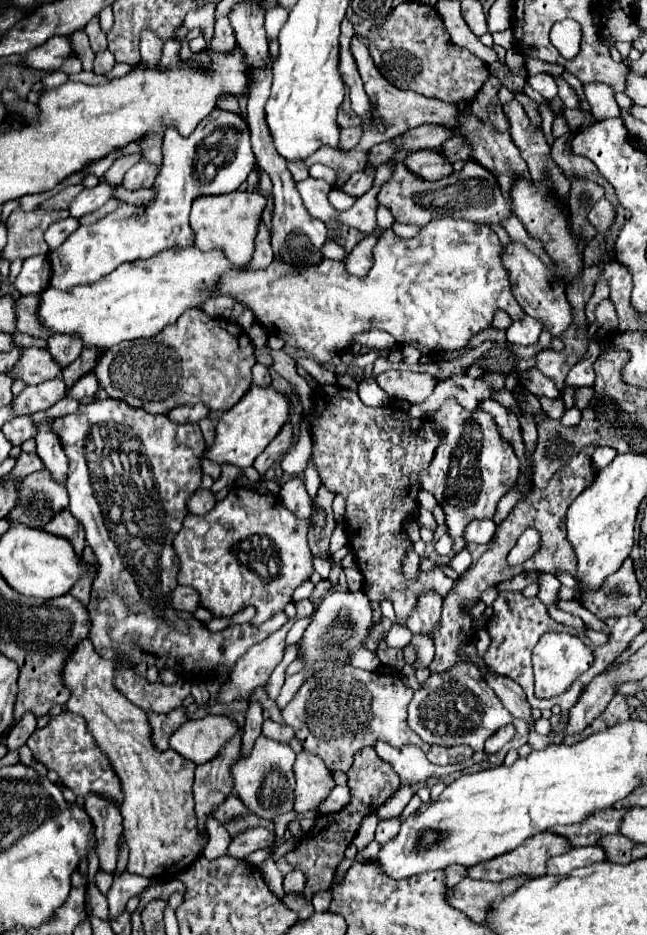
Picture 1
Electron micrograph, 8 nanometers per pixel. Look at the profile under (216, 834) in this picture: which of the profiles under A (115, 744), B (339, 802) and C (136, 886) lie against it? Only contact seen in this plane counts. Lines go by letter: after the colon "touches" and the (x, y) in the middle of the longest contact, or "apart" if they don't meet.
A: touches (205, 844)
B: apart
C: apart

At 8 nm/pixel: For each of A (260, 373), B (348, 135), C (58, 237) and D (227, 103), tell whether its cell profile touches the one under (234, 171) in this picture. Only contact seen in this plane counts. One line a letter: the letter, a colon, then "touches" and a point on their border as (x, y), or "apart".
A: apart
B: apart
C: touches (66, 239)
D: touches (230, 111)

